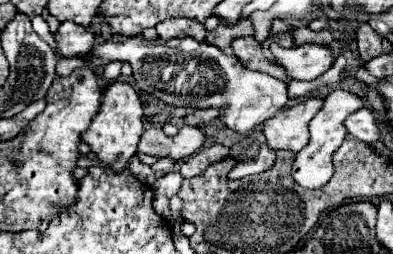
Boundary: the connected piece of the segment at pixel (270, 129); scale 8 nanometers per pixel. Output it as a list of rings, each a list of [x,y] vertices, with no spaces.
[[[310,97],[296,103],[294,107],[282,109],[280,113],[264,121],[262,131],[264,131],[268,147],[274,151],[288,149],[288,151],[298,153],[304,145],[308,145],[310,141],[308,123],[318,113],[322,103],[324,103],[322,99]]]

